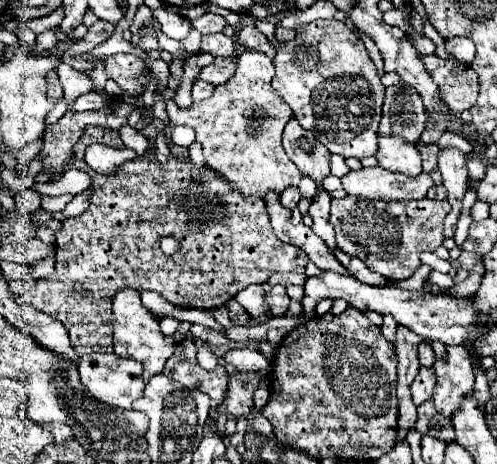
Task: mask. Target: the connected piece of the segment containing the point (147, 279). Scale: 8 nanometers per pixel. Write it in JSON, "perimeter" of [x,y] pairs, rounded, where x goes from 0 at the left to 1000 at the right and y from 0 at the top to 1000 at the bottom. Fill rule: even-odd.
{"perimeter":[[[179,272],[171,276],[163,302],[147,315],[147,336],[131,353],[135,366],[167,366],[183,379],[183,427],[179,448],[151,470],[131,470],[127,491],[115,500],[115,569],[111,586],[99,599],[78,603],[62,625],[38,638],[38,659],[62,655],[87,677],[119,690],[143,728],[143,741],[159,767],[191,763],[191,759],[227,759],[227,681],[223,651],[239,625],[268,621],[276,629],[304,625],[324,634],[336,651],[368,664],[437,664],[457,647],[473,642],[477,629],[497,621],[501,612],[529,612],[553,586],[614,586],[622,565],[618,547],[606,534],[561,522],[553,509],[537,444],[525,427],[489,422],[477,409],[465,409],[457,388],[441,371],[421,358],[392,358],[384,345],[360,345],[340,336],[332,353],[316,349],[312,319],[308,328],[292,328],[276,345],[264,345],[247,358],[247,366],[231,379],[199,379],[179,366],[167,336],[175,315],[211,310],[223,319],[252,319],[235,280]],[[344,509],[360,517],[360,543],[336,552],[320,534],[320,513]]]}

